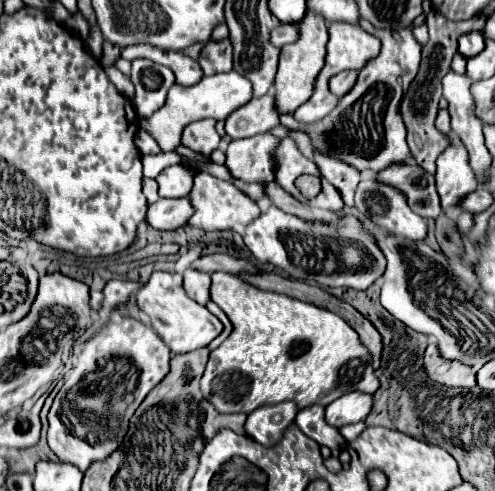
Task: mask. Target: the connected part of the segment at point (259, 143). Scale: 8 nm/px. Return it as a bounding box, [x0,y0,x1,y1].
[227,134,277,182]

